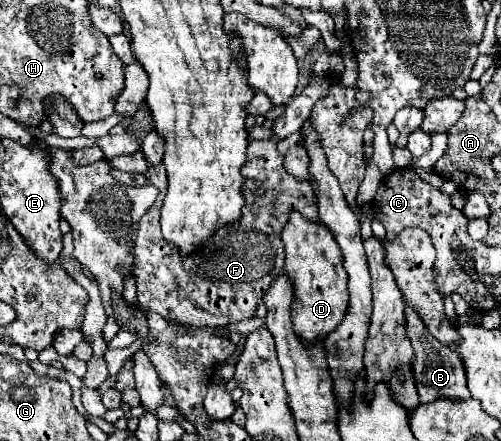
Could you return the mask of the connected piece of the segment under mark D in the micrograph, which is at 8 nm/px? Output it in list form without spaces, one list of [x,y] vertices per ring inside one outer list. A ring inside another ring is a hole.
[[[300,212],[290,214],[290,220],[282,230],[282,242],[286,248],[284,272],[294,286],[294,300],[290,308],[294,332],[302,338],[302,342],[306,342],[306,346],[310,346],[310,342],[324,342],[326,336],[342,322],[348,306],[342,252],[338,250],[338,244],[334,242],[330,230],[320,224],[308,222]]]

